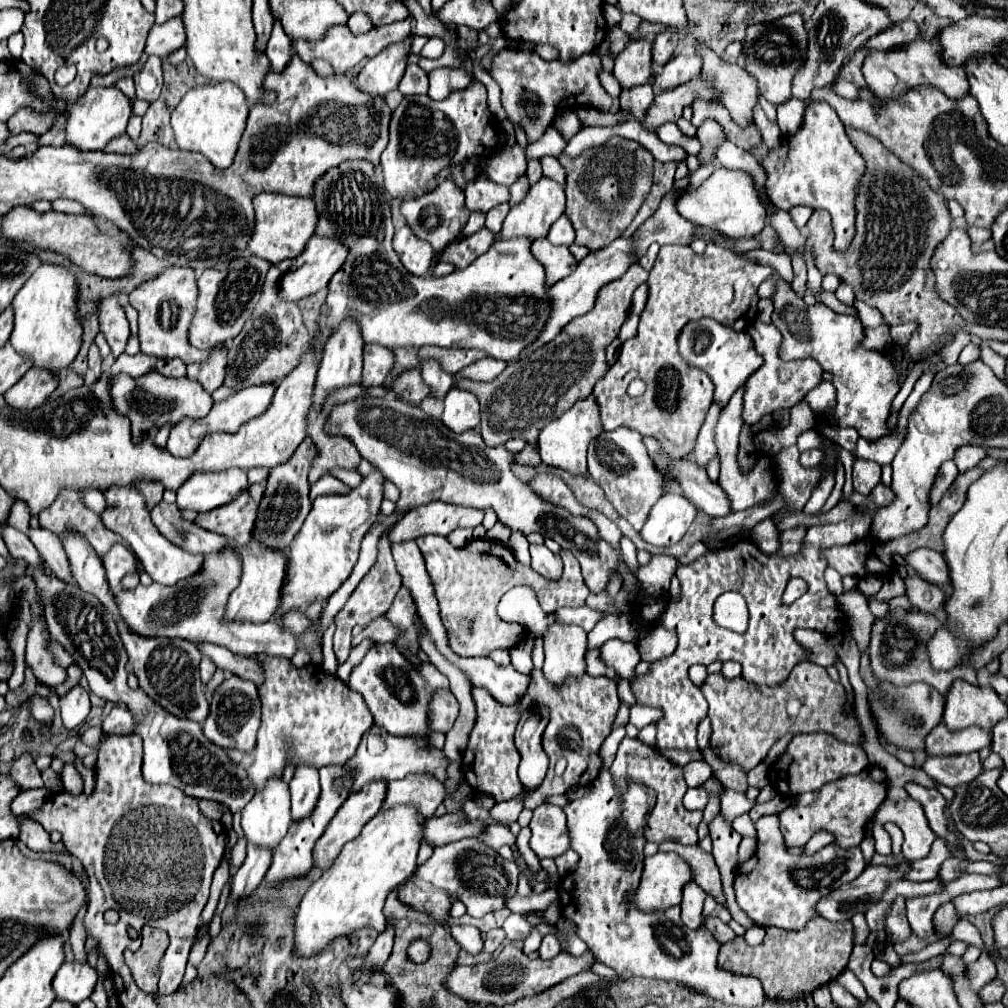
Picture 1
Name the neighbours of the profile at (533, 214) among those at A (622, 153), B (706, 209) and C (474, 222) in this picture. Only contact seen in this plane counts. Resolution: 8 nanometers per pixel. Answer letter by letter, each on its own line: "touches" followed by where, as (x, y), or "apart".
A: touches (565, 200)
B: apart
C: apart

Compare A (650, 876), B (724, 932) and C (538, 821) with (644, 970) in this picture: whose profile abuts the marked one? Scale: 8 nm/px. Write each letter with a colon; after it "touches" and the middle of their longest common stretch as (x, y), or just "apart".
A: touches (637, 888)
B: touches (713, 935)
C: touches (566, 828)

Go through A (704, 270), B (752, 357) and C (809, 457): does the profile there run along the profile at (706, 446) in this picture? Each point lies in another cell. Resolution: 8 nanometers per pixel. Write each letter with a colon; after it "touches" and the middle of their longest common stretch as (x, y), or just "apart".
A: touches (700, 428)
B: touches (717, 405)
C: apart

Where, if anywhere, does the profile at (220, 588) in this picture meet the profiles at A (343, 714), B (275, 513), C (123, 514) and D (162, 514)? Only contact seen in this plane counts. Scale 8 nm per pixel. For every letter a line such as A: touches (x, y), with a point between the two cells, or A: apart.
A: touches (280, 657)
B: apart
C: touches (181, 581)
D: touches (218, 553)

